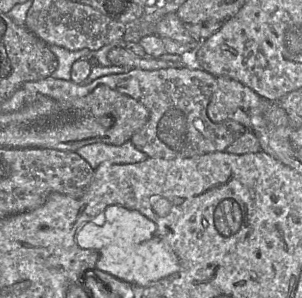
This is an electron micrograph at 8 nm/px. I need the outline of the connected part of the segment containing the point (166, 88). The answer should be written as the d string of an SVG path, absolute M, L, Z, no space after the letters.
M198 67L151 71L131 69L128 72L103 75L87 85L79 85L72 80L48 77L38 81L26 82L21 88L56 100L69 101L88 95L99 85L106 85L127 95L148 109L149 119L147 123L135 132L130 139L130 142L138 150L147 154L148 157L177 159L226 151L230 144L248 130L234 120L215 123L209 119L207 107L216 89L217 81L214 75Z

